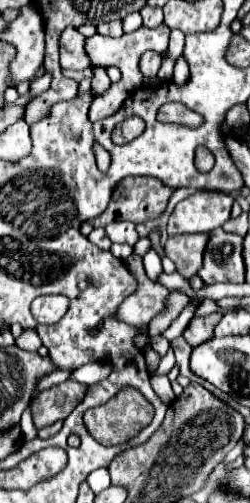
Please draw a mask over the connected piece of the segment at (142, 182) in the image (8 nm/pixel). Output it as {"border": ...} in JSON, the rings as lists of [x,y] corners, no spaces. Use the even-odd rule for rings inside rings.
{"border":[[[126,177],[114,187],[102,219],[92,219],[92,227],[106,227],[112,221],[152,221],[164,213],[172,193],[154,177]]]}

